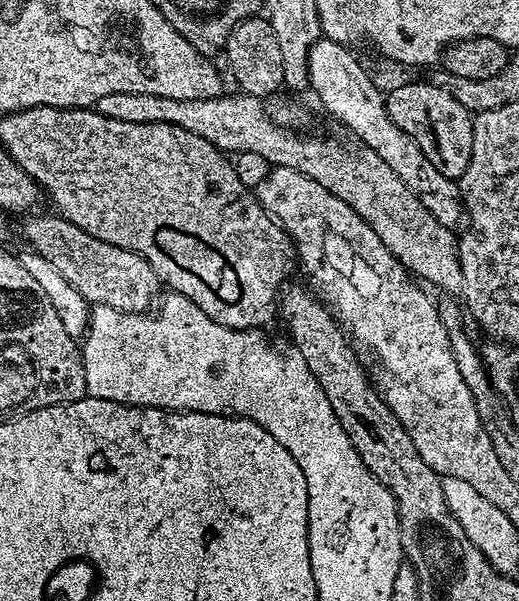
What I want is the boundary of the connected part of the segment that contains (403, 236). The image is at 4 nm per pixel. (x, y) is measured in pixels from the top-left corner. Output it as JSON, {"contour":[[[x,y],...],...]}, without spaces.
{"contour":[[[117,92],[114,96],[104,96],[102,100],[97,100],[93,109],[101,116],[113,120],[125,120],[129,124],[169,124],[177,128],[185,128],[185,132],[193,132],[193,136],[201,136],[201,140],[209,140],[209,144],[213,144],[221,151],[248,150],[249,153],[271,162],[272,167],[293,168],[297,172],[309,176],[309,180],[317,180],[317,184],[321,184],[321,188],[329,188],[329,192],[333,192],[333,196],[345,200],[345,204],[349,204],[349,208],[353,208],[353,212],[357,212],[357,216],[364,218],[369,224],[369,228],[373,228],[373,232],[377,232],[377,236],[381,236],[381,244],[385,244],[385,248],[389,248],[389,252],[393,252],[395,259],[416,279],[422,280],[424,283],[432,282],[433,285],[440,286],[443,290],[462,291],[463,277],[461,276],[459,243],[456,235],[449,228],[437,224],[437,220],[433,220],[433,216],[429,216],[429,212],[425,212],[425,208],[417,200],[417,196],[413,196],[413,192],[409,192],[409,188],[405,188],[405,184],[399,179],[397,172],[393,172],[393,168],[389,168],[389,164],[385,164],[385,160],[381,160],[381,156],[377,156],[377,152],[373,152],[368,146],[355,140],[351,140],[348,146],[342,146],[341,143],[334,142],[331,138],[306,138],[303,135],[306,133],[296,132],[294,129],[274,121],[260,99],[246,96],[227,97],[220,96],[209,100],[169,100],[165,96]]]}

